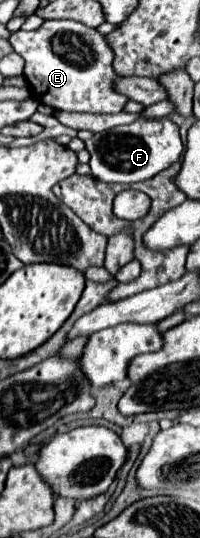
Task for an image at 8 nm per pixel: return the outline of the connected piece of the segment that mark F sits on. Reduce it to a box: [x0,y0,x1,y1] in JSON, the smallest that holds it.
[84,117,184,183]

